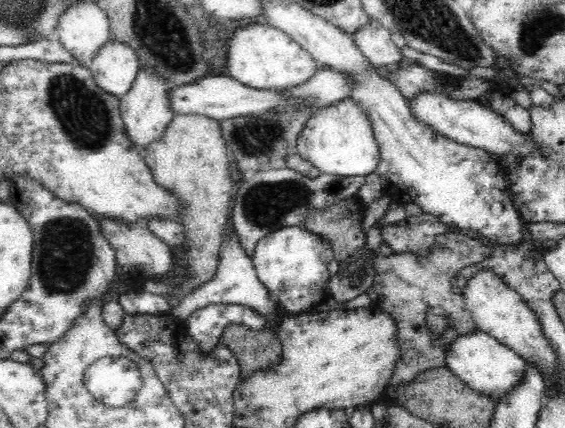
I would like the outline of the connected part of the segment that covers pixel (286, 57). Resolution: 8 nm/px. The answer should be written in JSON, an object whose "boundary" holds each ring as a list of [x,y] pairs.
{"boundary":[[[249,24],[237,28],[227,38],[227,70],[229,76],[256,90],[294,89],[303,85],[316,73],[316,60],[287,33],[265,24]]]}

